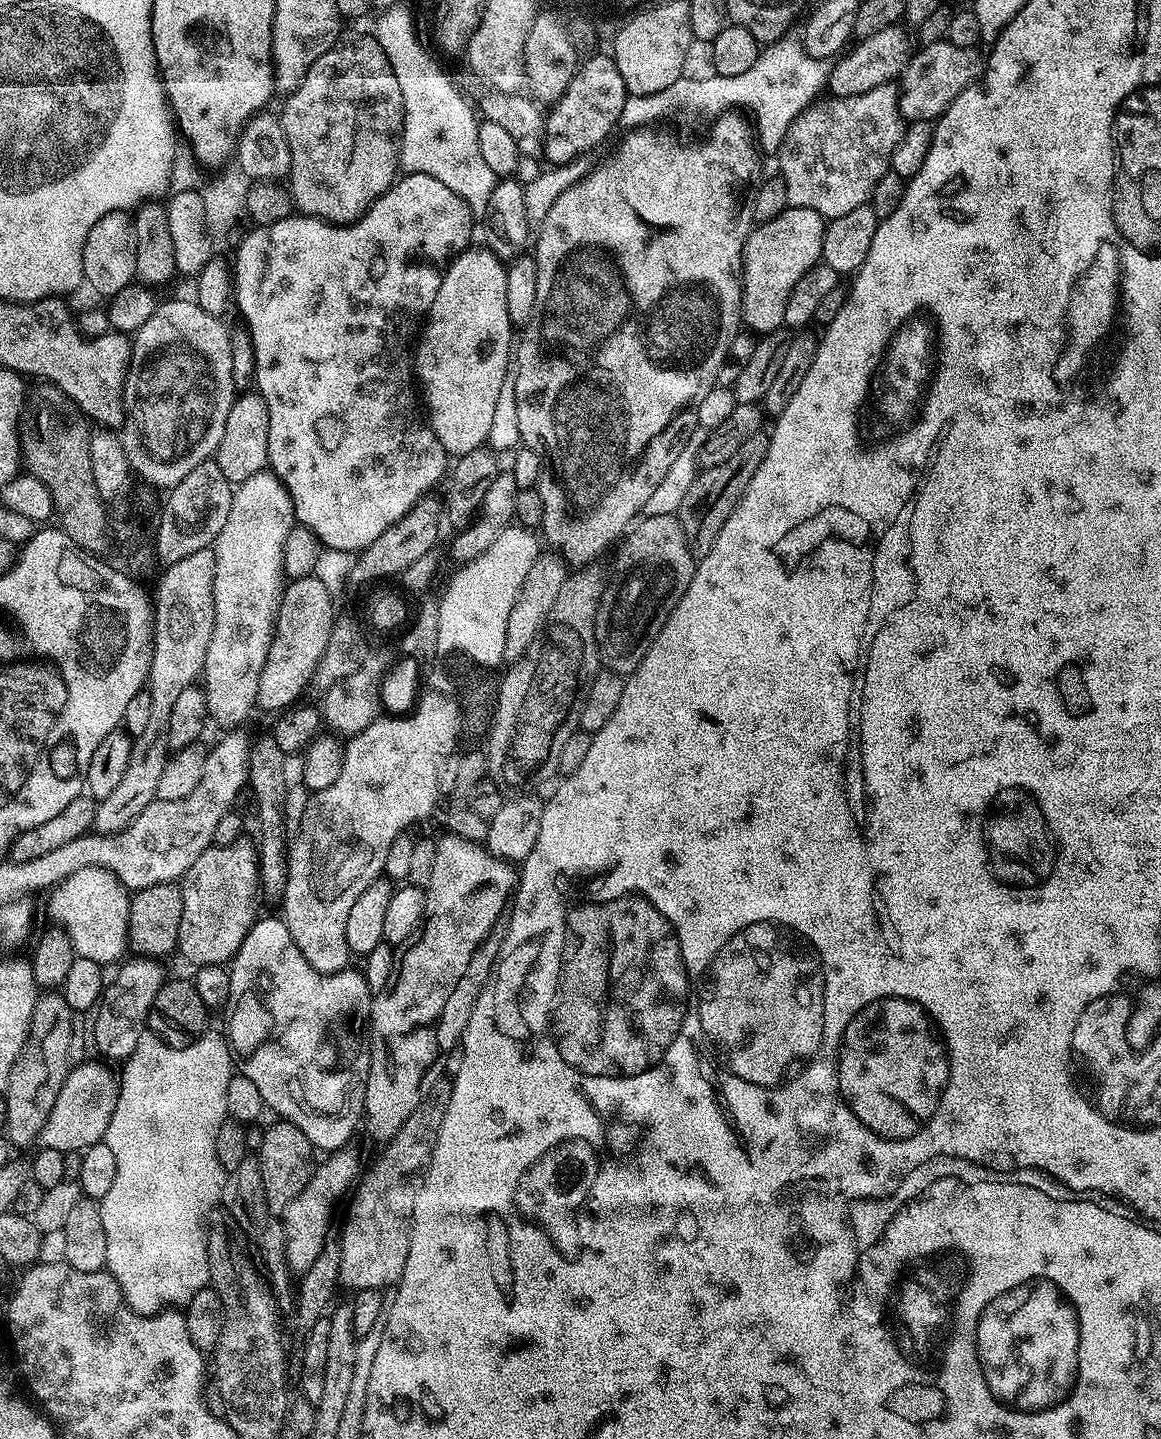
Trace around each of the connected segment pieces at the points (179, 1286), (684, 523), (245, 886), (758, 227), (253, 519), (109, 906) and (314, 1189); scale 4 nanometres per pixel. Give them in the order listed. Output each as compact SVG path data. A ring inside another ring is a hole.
M145 1030L142 1038L138 1038L138 1046L134 1046L134 1054L130 1054L127 1060L123 1061L121 1071L118 1076L120 1093L114 1106L114 1114L110 1118L110 1126L106 1130L103 1143L108 1144L114 1160L117 1163L117 1172L114 1174L114 1182L106 1196L99 1201L102 1210L102 1226L106 1226L106 1265L107 1271L120 1283L120 1288L124 1291L124 1301L134 1309L141 1312L143 1316L150 1316L153 1312L161 1311L168 1305L183 1305L202 1287L209 1283L208 1275L208 1235L206 1225L209 1223L208 1211L212 1204L220 1200L220 1195L224 1192L224 1179L226 1173L222 1162L218 1162L218 1153L214 1150L214 1137L218 1134L218 1126L222 1126L224 1121L229 1119L226 1110L226 1086L230 1086L230 1078L234 1075L234 1053L225 1037L212 1036L213 1034L200 1034L195 1037L193 1044L188 1044L185 1048L171 1048L168 1044L163 1044L152 1030Z
M764 430L752 435L747 442L742 442L742 446L738 446L737 452L727 462L703 469L690 486L690 490L686 490L686 498L682 498L678 519L682 534L686 534L686 546L693 558L703 558L710 554L714 538L718 538L718 530L726 526L726 518L734 514L742 494L746 494L746 486L750 486L750 478L754 478L758 466L762 466L769 439L769 433Z
M241 838L235 840L230 846L213 846L207 848L202 854L198 854L194 866L190 866L190 870L185 872L182 877L182 883L179 885L179 890L182 894L182 922L178 926L178 952L179 955L184 955L192 963L192 966L196 968L210 966L211 964L227 965L232 957L235 956L237 950L240 949L242 942L246 938L246 934L252 929L252 925L258 919L258 913L256 913L256 896L258 897L258 893L260 892L260 862L257 849L253 845L251 848L246 841L247 839Z
M790 206L778 214L778 218L770 218L765 224L756 224L749 232L744 243L740 314L743 323L753 333L778 332L785 327L790 290L794 290L794 285L802 279L806 270L821 263L825 223L825 217L814 210Z
M271 471L259 472L239 485L219 534L212 543L214 566L214 634L206 650L202 691L208 715L224 726L240 723L257 707L258 678L266 666L280 597L286 587L283 546L295 523L293 502Z
M86 867L56 884L46 899L52 922L63 928L77 955L100 965L121 961L125 957L131 895L116 876L100 867Z
M337 1150L327 1157L328 1161L325 1164L317 1163L302 1194L298 1194L298 1198L294 1198L294 1202L290 1202L290 1206L286 1206L286 1210L282 1214L286 1256L290 1268L297 1273L303 1274L312 1265L314 1258L318 1258L318 1254L322 1254L324 1244L330 1238L328 1227L332 1224L332 1211L335 1210L336 1203L344 1195L346 1195L345 1197L349 1195L350 1189L357 1183L358 1177L361 1175L359 1154L348 1151Z

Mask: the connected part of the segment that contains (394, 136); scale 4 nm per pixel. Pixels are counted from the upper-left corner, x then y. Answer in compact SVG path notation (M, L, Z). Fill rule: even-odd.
M352 32L341 35L335 46L326 50L314 66L301 78L299 84L287 93L288 101L284 109L278 112L282 130L286 130L286 142L290 146L290 158L292 159L292 175L290 177L290 191L293 205L305 216L319 216L322 220L330 220L333 224L351 224L356 220L379 196L386 194L398 179L400 166L400 136L404 132L404 103L402 102L402 90L398 87L398 78L382 50L382 46L376 41L375 35L364 32Z

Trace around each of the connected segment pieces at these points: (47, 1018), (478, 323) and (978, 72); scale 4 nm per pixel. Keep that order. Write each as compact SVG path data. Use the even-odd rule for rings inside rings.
M48 990L37 995L28 1040L10 1074L8 1090L2 1096L5 1116L2 1132L13 1149L35 1145L42 1126L46 1126L46 1118L50 1118L50 1110L54 1110L58 1090L62 1090L62 1082L70 1071L68 1055L72 1052L72 1019L72 1008L59 991Z
M465 248L444 271L442 286L438 286L438 294L434 294L434 302L414 348L414 376L422 389L427 419L438 442L442 442L452 458L470 454L470 450L481 447L493 425L494 408L501 393L507 362L514 352L514 325L506 304L507 273L505 261L494 255L491 248Z
M945 38L933 44L923 45L913 51L908 64L898 77L898 106L905 121L930 120L937 121L945 110L970 85L981 79L986 67L983 55L979 56L976 48L959 48Z

